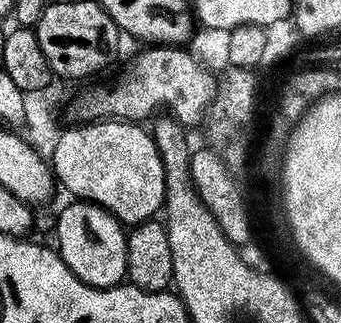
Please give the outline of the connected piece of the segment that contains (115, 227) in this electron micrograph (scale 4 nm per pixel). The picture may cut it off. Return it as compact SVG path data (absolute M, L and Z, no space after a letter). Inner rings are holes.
M77 199L58 217L58 245L56 252L62 262L80 278L85 285L97 289L110 289L123 284L126 277L127 230L107 209Z

